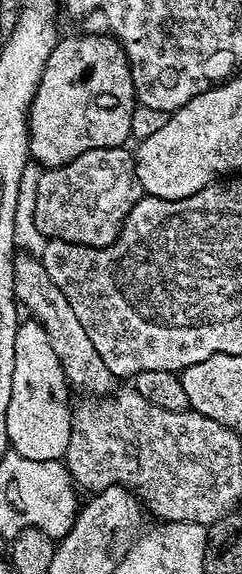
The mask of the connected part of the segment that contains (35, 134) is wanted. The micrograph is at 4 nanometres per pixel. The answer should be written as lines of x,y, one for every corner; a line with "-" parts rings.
106,34
63,37
55,44
53,53
49,53
45,73
41,73
37,93
31,102
31,114
27,116
29,155
36,164
47,169
60,167
81,157
81,153
89,153
89,149
122,147
128,142
126,139
131,135
136,108
127,107
123,90
126,92
133,85
131,63
114,34

